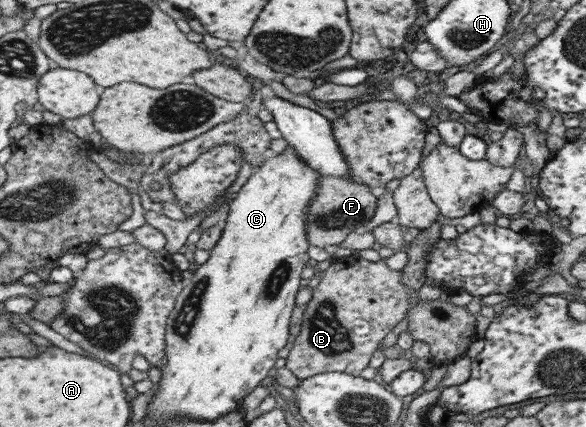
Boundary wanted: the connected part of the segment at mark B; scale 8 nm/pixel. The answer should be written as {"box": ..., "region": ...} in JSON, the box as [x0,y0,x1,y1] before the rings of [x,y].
{"box":[285,256,412,379],"region":[[[358,256],[353,264],[334,260],[306,304],[300,333],[285,355],[286,367],[298,379],[328,372],[359,376],[383,338],[406,318],[411,306],[412,298],[401,284],[401,275],[402,270],[391,270],[383,259],[371,262]]]}

